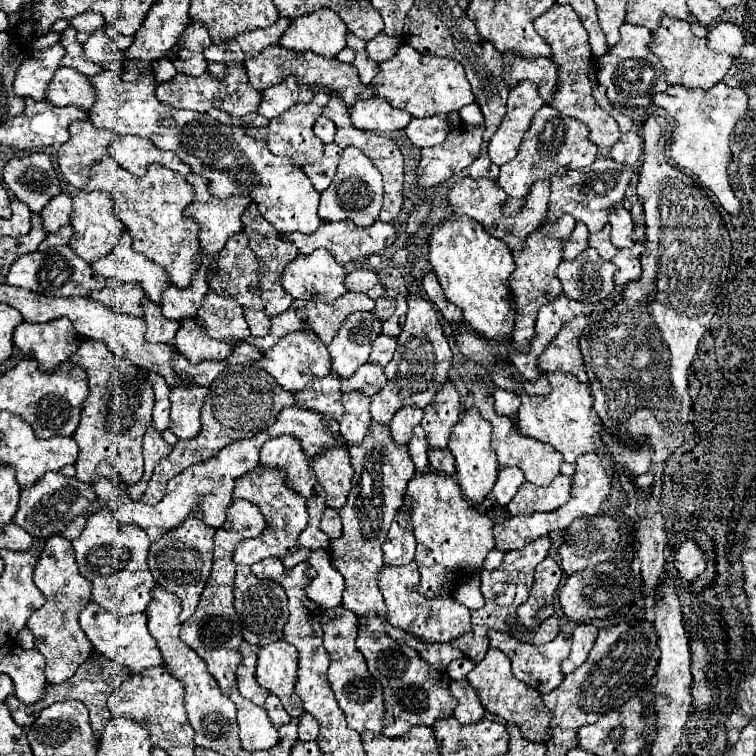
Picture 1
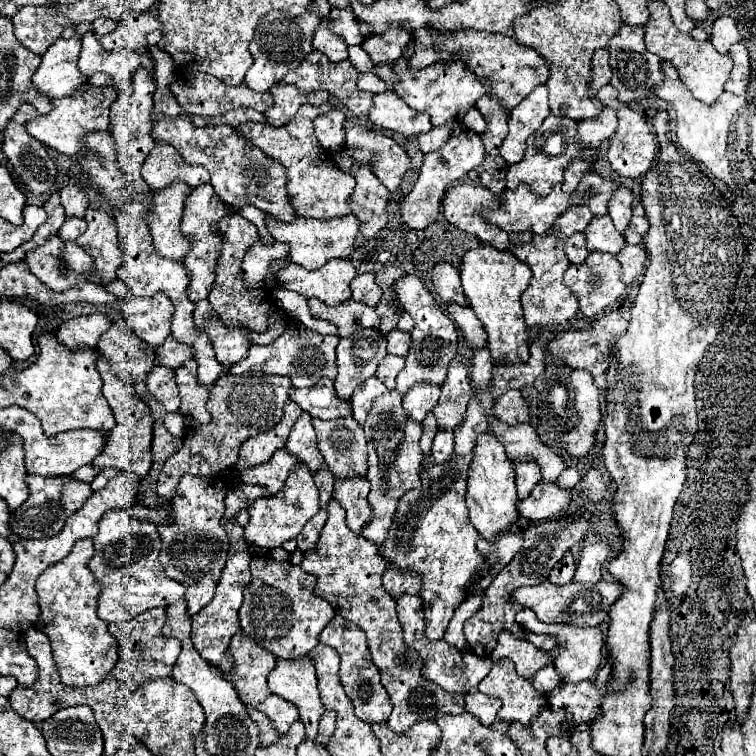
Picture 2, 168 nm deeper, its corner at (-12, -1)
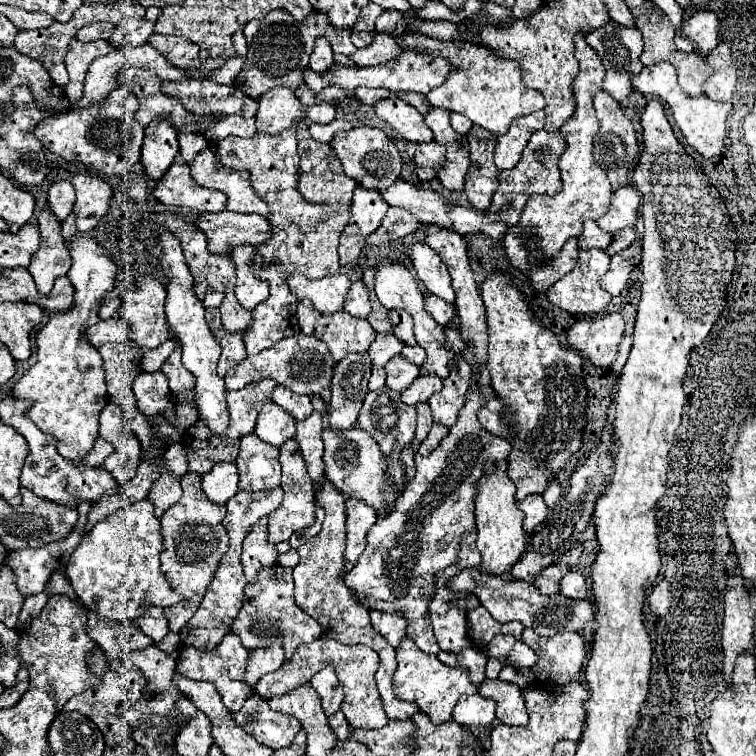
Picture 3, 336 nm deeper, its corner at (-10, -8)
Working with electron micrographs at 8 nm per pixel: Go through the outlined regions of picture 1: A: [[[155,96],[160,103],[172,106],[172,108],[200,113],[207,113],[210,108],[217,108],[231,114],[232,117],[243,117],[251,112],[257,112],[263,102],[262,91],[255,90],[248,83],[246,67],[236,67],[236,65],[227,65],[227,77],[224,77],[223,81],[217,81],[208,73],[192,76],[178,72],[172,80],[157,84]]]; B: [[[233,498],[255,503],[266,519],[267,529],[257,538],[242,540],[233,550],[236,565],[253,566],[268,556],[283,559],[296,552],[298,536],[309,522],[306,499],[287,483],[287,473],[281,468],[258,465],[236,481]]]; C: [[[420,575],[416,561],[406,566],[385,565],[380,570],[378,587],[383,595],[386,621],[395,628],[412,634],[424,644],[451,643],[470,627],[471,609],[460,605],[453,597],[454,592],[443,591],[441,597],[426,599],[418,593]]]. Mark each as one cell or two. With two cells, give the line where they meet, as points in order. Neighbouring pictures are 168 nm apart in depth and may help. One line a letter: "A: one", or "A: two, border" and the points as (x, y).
A: one
B: one
C: one

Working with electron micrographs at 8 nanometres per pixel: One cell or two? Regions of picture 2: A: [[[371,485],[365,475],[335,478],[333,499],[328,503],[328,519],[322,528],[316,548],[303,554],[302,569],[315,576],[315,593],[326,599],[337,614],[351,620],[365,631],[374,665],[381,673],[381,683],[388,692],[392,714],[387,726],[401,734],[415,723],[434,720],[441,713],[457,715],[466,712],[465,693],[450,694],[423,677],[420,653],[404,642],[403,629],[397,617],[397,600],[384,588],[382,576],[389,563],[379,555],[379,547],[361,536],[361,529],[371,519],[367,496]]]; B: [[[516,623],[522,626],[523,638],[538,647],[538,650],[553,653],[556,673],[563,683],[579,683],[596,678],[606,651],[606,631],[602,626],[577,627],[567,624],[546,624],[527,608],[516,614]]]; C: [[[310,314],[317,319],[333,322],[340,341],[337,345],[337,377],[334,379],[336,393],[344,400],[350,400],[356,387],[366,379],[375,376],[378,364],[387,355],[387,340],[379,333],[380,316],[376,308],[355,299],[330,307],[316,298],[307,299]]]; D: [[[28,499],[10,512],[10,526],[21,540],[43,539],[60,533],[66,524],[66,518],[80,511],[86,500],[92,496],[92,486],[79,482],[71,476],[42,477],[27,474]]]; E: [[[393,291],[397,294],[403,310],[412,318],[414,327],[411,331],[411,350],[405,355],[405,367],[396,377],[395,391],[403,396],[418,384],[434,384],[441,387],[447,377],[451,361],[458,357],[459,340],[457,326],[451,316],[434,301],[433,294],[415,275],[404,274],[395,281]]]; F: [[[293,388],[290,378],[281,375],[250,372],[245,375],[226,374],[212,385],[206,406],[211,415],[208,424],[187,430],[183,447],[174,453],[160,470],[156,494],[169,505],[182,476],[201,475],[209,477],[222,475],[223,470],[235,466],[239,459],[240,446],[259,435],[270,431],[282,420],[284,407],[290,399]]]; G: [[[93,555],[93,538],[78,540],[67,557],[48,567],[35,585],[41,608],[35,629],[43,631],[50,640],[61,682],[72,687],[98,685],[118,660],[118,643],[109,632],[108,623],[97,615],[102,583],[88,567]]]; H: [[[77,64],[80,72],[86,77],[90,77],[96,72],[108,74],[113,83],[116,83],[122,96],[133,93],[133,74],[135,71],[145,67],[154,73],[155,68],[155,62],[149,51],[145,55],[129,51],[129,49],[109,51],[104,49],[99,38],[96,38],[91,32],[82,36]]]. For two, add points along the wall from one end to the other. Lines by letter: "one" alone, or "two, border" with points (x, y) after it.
A: two, border (333, 497), (345, 512), (347, 526), (360, 536)
B: two, border (524, 629), (526, 628), (537, 633), (551, 633), (556, 638), (557, 647), (555, 653)
C: two, border (378, 328), (367, 326), (356, 330), (347, 337), (340, 338)
D: one
E: one
F: one
G: one
H: one

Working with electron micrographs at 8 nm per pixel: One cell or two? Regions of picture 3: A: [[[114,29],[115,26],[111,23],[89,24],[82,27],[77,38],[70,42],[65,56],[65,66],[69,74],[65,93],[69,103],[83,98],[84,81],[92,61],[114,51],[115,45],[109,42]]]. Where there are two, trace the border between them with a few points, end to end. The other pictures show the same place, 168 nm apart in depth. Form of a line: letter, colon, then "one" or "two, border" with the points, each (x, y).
A: two, border (76, 38), (83, 42), (95, 39), (108, 40)

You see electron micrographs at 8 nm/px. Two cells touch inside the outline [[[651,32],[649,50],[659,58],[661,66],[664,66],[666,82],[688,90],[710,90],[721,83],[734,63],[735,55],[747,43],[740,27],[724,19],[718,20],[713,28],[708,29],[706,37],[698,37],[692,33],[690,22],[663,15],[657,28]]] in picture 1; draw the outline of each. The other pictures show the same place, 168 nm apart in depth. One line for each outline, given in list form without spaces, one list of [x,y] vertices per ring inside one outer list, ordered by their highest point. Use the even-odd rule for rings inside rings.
[[[663,15],[659,25],[652,30],[649,50],[664,66],[664,75],[669,85],[677,85],[688,90],[710,90],[723,81],[724,75],[734,63],[735,56],[709,50],[705,37],[698,37],[691,31],[691,24]]]
[[[724,19],[718,20],[713,28],[708,29],[708,35],[705,38],[709,50],[731,56],[738,55],[742,46],[747,43],[740,27]]]

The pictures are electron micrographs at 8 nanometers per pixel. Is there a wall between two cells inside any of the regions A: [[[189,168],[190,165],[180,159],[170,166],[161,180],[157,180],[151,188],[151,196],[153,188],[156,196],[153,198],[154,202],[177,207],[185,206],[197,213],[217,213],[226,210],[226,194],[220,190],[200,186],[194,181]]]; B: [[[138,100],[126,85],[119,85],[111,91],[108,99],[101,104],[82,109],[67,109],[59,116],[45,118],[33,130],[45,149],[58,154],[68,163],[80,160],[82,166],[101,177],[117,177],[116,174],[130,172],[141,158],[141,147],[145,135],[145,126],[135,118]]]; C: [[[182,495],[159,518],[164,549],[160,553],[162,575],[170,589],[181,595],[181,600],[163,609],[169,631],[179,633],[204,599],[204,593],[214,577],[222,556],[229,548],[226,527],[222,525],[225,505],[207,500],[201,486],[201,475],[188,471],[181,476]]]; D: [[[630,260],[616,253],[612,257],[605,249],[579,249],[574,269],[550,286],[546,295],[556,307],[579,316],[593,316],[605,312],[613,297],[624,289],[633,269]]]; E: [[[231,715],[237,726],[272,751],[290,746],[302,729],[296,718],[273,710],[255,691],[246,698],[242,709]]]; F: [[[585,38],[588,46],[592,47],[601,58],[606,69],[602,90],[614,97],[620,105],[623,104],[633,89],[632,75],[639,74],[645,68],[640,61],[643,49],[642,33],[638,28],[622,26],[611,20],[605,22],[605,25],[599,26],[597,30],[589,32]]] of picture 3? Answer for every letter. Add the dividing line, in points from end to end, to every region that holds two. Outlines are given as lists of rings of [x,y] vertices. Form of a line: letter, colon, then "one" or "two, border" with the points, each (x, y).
A: one
B: one
C: one
D: two, border (610, 256), (607, 269), (599, 280), (600, 285), (612, 297)
E: one
F: one

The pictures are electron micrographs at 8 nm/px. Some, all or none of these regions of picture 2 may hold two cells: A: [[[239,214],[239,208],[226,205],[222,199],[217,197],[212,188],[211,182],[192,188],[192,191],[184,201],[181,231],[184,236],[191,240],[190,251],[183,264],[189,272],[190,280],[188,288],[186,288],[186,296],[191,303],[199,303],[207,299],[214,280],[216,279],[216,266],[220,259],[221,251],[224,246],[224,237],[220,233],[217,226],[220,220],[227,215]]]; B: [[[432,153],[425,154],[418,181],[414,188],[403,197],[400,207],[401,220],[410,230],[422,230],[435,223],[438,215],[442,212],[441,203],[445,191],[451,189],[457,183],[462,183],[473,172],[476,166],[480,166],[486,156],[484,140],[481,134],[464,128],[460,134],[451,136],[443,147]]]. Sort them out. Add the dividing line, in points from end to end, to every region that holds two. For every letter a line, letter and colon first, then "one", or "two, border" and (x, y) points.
A: one
B: one

